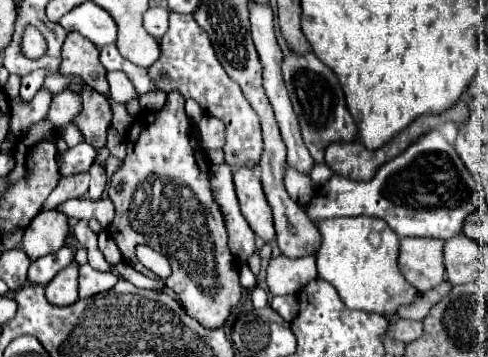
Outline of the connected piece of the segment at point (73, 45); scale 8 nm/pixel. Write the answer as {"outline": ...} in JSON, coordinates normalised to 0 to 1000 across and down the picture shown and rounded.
{"outline":[[[139,92],[127,126],[127,182],[119,204],[131,216],[139,210],[164,216],[193,255],[209,261],[213,272],[225,272],[217,193],[209,193],[201,137],[184,115],[176,115],[176,104],[168,104],[164,92]]]}

